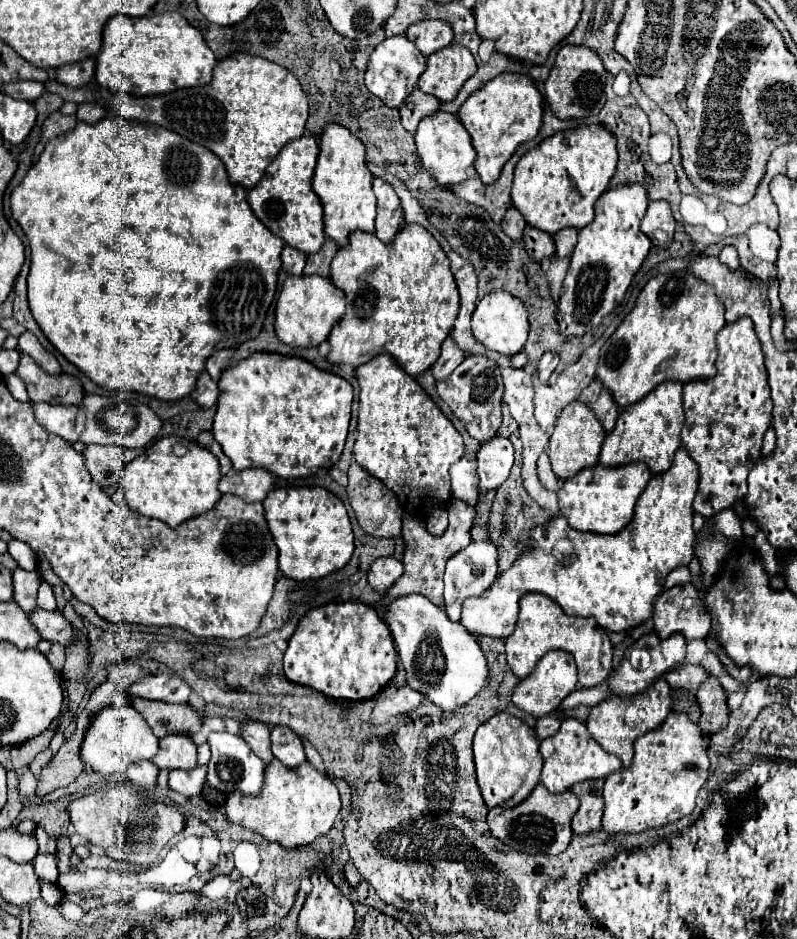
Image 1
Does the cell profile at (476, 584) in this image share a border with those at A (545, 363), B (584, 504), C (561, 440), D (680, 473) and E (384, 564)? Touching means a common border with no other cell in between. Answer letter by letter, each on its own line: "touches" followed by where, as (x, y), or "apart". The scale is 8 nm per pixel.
A: apart
B: apart
C: apart
D: touches (477, 595)
E: apart

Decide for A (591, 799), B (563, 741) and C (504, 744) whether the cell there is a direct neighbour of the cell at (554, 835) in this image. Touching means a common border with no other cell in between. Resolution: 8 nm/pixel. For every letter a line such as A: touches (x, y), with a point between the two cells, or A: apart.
A: touches (576, 810)
B: touches (551, 791)
C: touches (517, 803)

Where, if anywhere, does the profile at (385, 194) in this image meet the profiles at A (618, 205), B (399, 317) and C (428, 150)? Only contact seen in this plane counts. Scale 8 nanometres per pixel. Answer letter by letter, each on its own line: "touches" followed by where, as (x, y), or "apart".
A: apart
B: touches (393, 237)
C: apart

